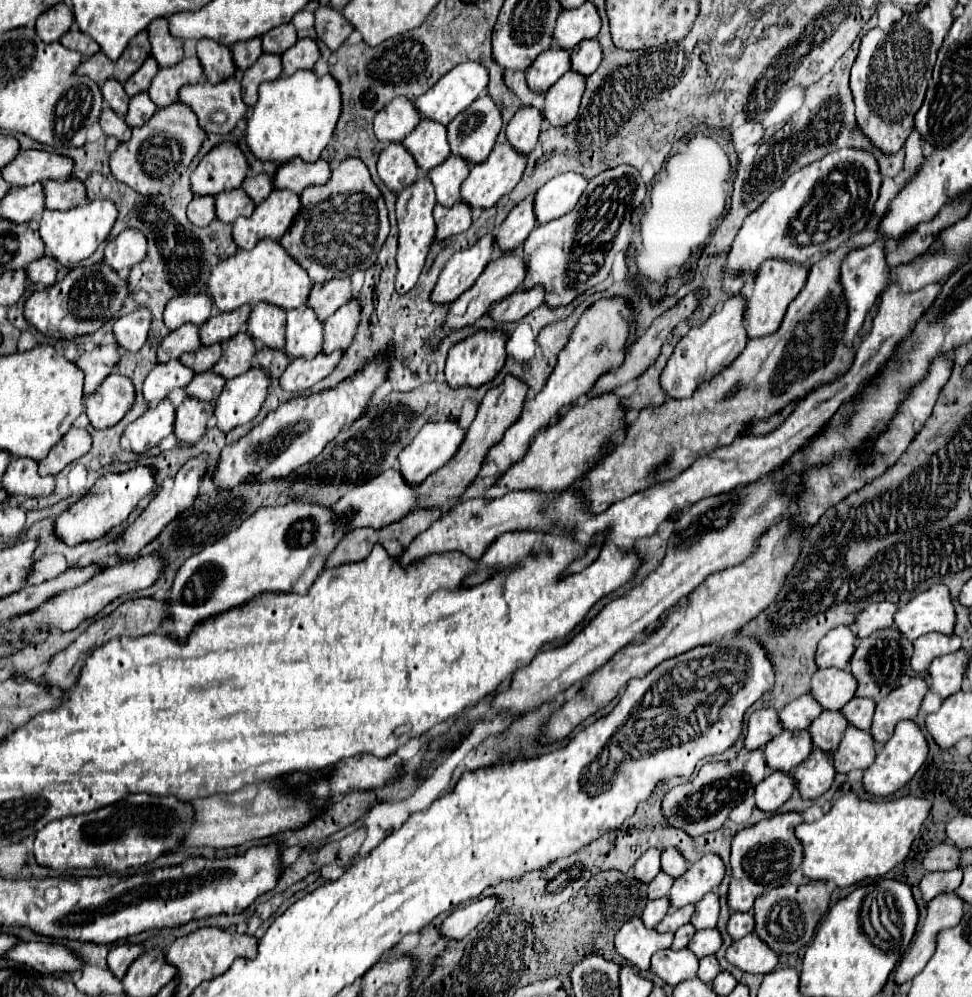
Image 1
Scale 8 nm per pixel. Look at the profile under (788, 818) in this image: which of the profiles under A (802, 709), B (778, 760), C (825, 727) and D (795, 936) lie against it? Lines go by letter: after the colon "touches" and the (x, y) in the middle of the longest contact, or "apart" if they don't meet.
A: apart
B: apart
C: apart
D: touches (767, 891)

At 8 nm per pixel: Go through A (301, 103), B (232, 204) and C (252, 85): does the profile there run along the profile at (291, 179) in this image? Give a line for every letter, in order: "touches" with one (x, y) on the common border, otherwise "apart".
A: touches (300, 160)
B: apart
C: apart

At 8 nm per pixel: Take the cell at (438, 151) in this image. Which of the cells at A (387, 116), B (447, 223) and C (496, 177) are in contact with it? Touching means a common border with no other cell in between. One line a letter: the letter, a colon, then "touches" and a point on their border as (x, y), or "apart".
A: touches (411, 130)
B: apart
C: apart

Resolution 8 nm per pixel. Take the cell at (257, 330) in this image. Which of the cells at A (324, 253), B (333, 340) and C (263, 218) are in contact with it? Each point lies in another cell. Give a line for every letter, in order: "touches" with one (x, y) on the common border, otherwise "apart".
A: apart
B: apart
C: apart

